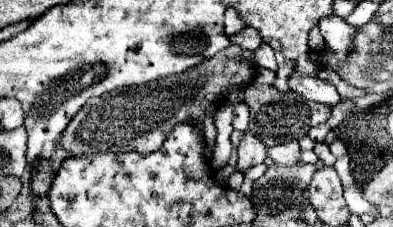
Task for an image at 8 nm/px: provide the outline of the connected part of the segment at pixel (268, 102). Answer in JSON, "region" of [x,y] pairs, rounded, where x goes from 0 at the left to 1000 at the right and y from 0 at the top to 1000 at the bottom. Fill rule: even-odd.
{"region":[[[641,361],[621,388],[621,449],[636,476],[631,573],[651,590],[651,608],[662,608],[677,643],[702,643],[702,634],[758,617],[779,599],[794,555],[830,537],[845,502],[845,476],[824,458],[794,458],[753,405],[707,405],[697,379],[656,370],[656,361]]]}

